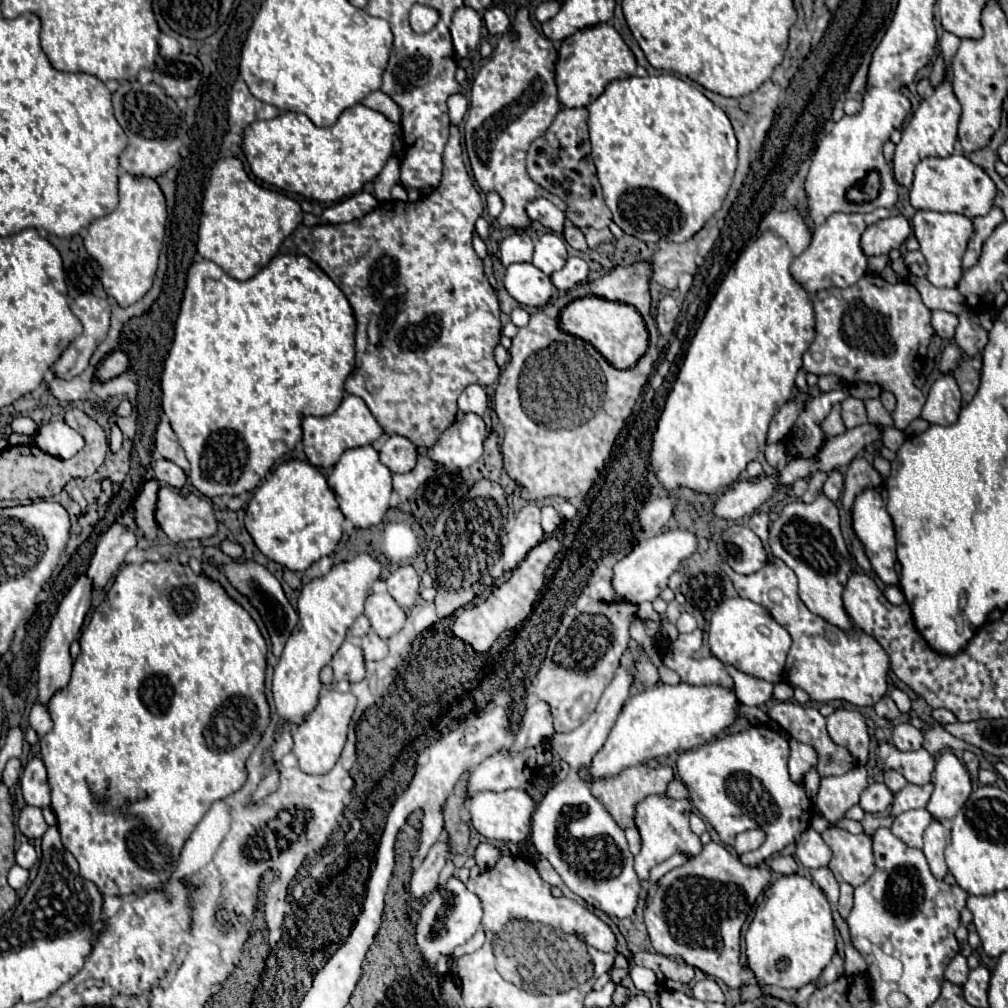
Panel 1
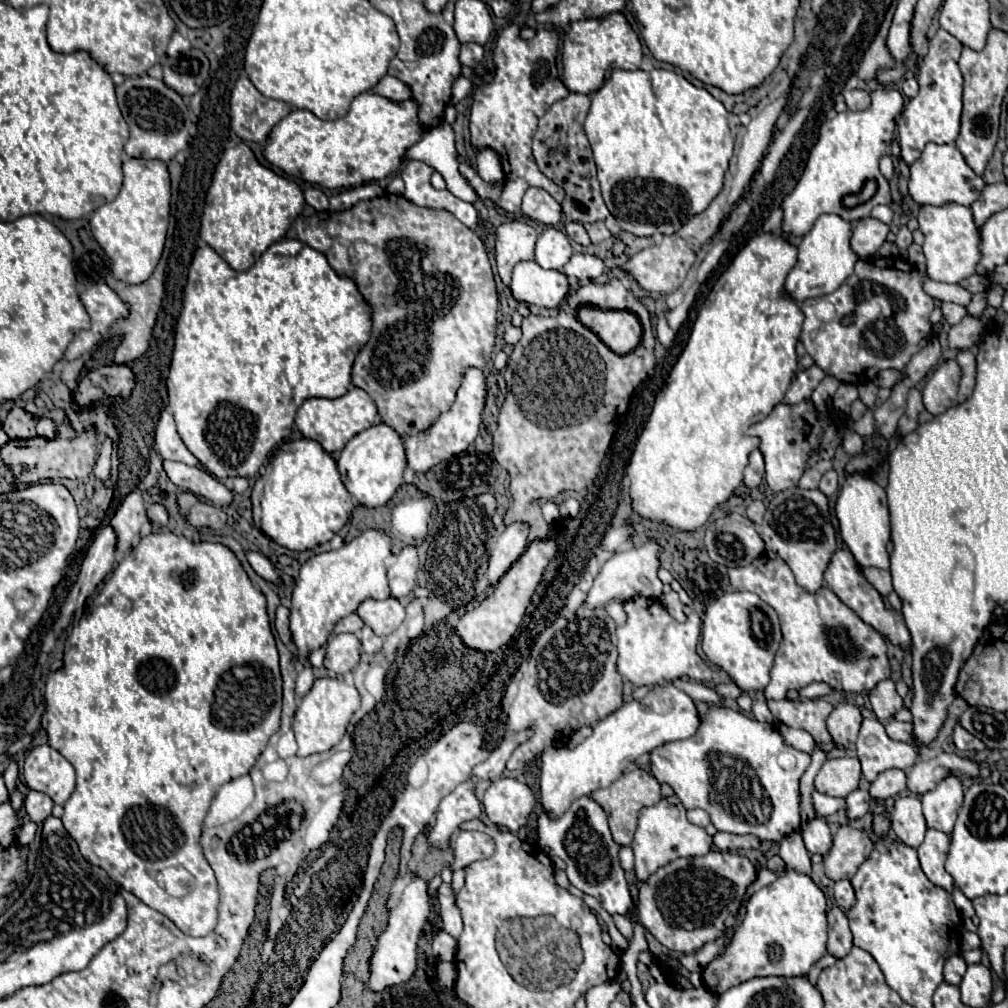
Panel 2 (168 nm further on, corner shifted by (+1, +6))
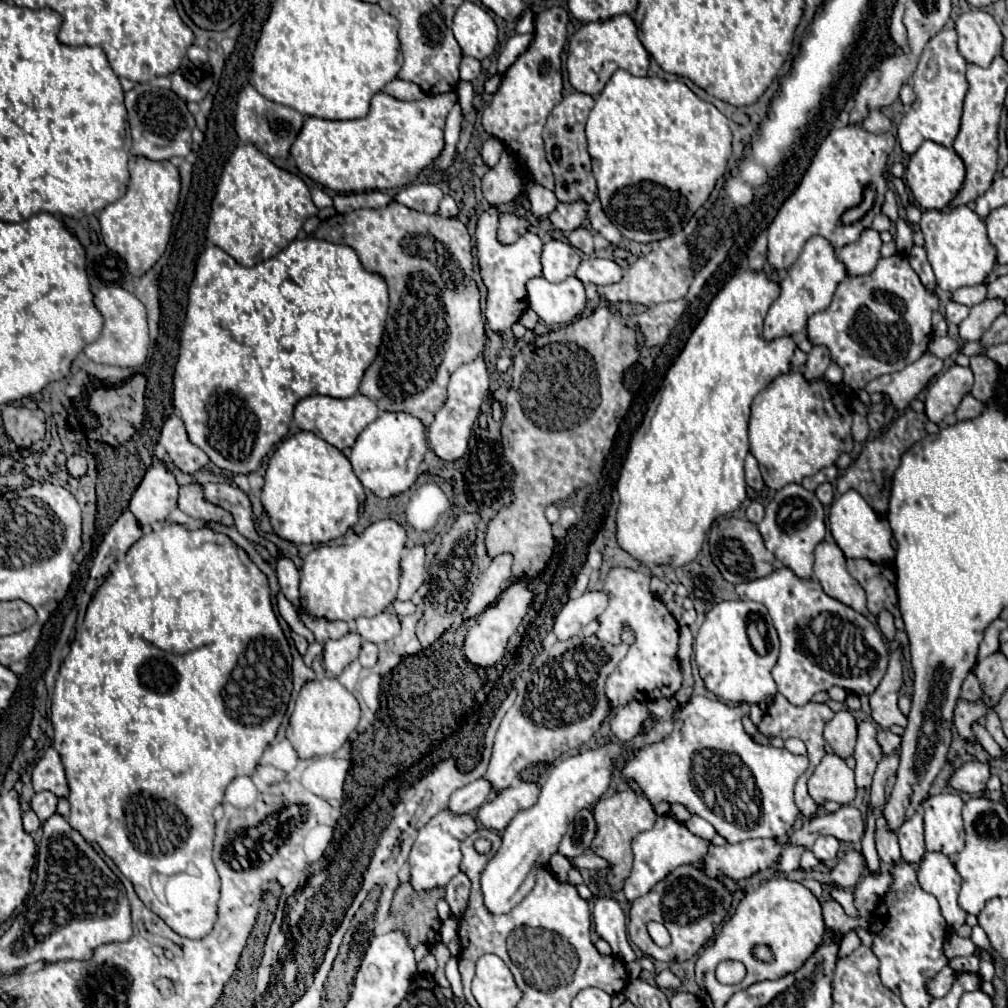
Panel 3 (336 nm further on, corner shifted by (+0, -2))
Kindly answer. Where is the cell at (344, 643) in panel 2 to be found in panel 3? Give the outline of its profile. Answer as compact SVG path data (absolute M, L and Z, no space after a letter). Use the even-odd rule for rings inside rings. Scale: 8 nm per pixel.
M349 632L339 640L327 640L323 648L323 668L325 672L339 676L345 666L349 666L361 650L361 636L357 632Z

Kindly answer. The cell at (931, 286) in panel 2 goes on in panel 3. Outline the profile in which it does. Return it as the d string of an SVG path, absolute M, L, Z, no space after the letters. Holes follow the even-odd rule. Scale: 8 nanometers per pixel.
M979 284L979 286L971 286L971 288L959 288L953 292L953 300L965 306L973 306L979 304L987 298L987 286Z

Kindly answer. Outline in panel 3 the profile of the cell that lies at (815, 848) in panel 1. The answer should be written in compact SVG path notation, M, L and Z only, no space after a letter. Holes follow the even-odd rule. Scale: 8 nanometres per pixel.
M819 836L815 840L815 844L811 846L811 852L821 862L835 860L837 858L837 852L839 852L839 840L835 836Z

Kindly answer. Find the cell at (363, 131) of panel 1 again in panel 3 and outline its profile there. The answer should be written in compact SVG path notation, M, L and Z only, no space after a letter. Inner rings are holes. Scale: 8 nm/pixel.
M379 92L373 96L371 110L365 118L307 118L301 134L291 146L291 158L303 174L335 192L403 188L443 152L445 118L455 100L455 92L425 96L417 102L403 102L385 92Z

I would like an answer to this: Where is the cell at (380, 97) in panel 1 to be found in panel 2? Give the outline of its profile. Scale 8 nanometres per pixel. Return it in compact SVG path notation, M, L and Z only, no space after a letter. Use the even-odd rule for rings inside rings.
M384 76L374 88L372 88L374 94L378 96L386 96L388 100L394 100L394 102L402 102L402 100L408 100L412 96L410 88L406 84L402 84L398 78L394 76Z

